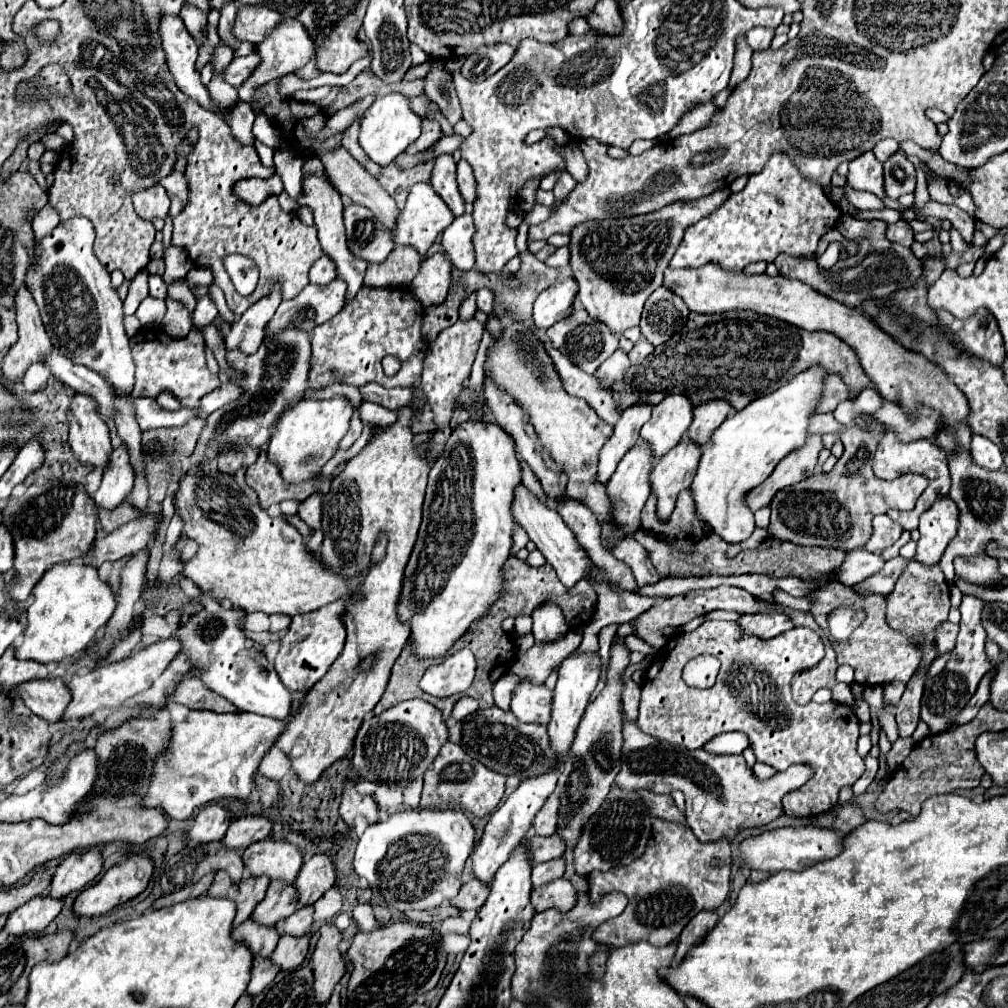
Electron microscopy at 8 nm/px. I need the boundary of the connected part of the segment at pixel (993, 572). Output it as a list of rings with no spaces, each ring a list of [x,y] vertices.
[[[988,555],[978,557],[956,557],[954,569],[958,575],[962,575],[968,583],[988,585],[998,579],[998,561]]]

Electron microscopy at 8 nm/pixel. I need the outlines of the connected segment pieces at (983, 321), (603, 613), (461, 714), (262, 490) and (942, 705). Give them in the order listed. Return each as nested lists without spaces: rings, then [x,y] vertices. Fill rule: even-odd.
[[[942,309],[936,315],[944,323],[944,327],[948,327],[970,353],[990,361],[992,365],[1002,365],[1006,357],[1004,343],[998,323],[988,309],[978,309],[968,319],[956,319],[954,315]]]
[[[594,567],[590,569],[590,575],[586,577],[592,587],[598,593],[598,603],[596,603],[596,613],[592,621],[584,627],[584,639],[578,647],[578,651],[596,651],[598,649],[598,631],[610,623],[628,623],[634,621],[642,611],[648,611],[656,599],[636,595],[630,591],[620,591],[618,587],[610,587],[608,583],[596,583],[590,579],[594,575]]]
[[[462,697],[456,705],[454,705],[454,711],[452,711],[452,719],[464,719],[466,715],[470,715],[470,713],[474,713],[476,709],[480,707],[480,701],[476,701],[476,699],[470,699],[470,697]]]
[[[266,445],[260,449],[256,463],[252,463],[246,471],[246,483],[248,487],[252,487],[258,495],[258,505],[262,509],[268,509],[270,505],[284,501],[284,499],[296,499],[296,501],[304,501],[306,497],[320,493],[326,495],[330,491],[330,483],[332,479],[344,469],[346,461],[342,461],[334,473],[330,477],[318,475],[314,477],[314,481],[302,481],[302,485],[286,485],[286,481],[282,481],[282,475],[278,473],[278,465],[274,465],[270,459],[266,459]]]
[[[962,595],[962,605],[960,605],[962,621],[960,621],[960,633],[958,633],[958,641],[956,641],[956,647],[952,651],[952,657],[946,663],[944,671],[940,675],[936,675],[934,679],[930,677],[924,685],[920,719],[930,727],[930,731],[934,735],[948,729],[948,721],[964,709],[964,705],[974,695],[980,679],[994,669],[994,665],[988,661],[986,651],[984,651],[986,631],[982,627],[982,609],[984,609],[984,601],[980,597]]]

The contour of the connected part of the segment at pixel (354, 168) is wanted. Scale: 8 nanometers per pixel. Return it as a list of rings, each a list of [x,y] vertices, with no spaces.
[[[338,147],[338,149],[332,149],[332,151],[324,151],[320,155],[320,161],[324,165],[326,177],[330,179],[332,187],[340,195],[346,195],[354,203],[360,203],[360,205],[368,207],[384,223],[384,227],[388,227],[388,229],[394,229],[396,227],[396,203],[394,203],[394,199],[380,187],[378,179],[374,179],[344,147]]]

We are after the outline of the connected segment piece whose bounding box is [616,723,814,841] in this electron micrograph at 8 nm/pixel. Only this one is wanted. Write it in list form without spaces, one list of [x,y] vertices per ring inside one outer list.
[[[624,723],[624,749],[622,749],[622,769],[616,777],[616,785],[622,789],[650,789],[654,793],[670,793],[674,789],[680,789],[686,797],[686,823],[692,829],[692,833],[700,841],[718,841],[726,837],[732,841],[742,829],[752,827],[764,827],[772,821],[776,821],[782,815],[782,797],[794,789],[800,789],[812,775],[814,769],[810,765],[790,765],[796,767],[796,773],[792,769],[772,775],[770,779],[756,779],[753,770],[746,765],[742,755],[712,755],[704,749],[682,749],[676,745],[670,745],[668,741],[658,741],[656,737],[650,737],[638,729],[636,723]]]

